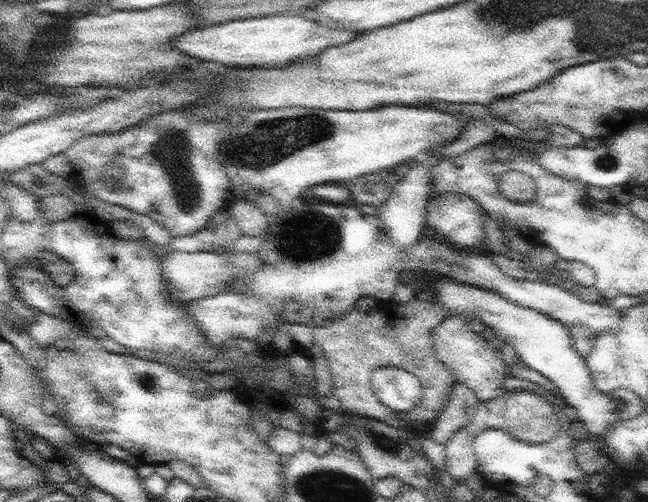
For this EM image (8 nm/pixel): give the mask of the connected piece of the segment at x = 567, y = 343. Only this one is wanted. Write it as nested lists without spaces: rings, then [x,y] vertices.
[[[433,276],[430,280],[436,300],[450,311],[450,315],[464,315],[467,320],[480,320],[493,330],[496,337],[511,344],[519,358],[530,368],[550,379],[558,387],[558,392],[567,405],[576,409],[577,416],[588,433],[606,436],[608,427],[612,428],[614,422],[623,420],[615,409],[616,403],[612,395],[604,394],[596,388],[586,359],[574,346],[570,327],[544,312],[518,306],[492,290],[462,283],[448,276]]]

